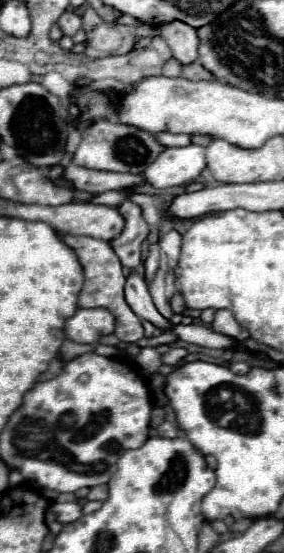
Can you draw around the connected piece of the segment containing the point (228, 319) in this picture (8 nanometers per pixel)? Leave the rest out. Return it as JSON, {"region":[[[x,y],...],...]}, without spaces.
{"region":[[[221,309],[221,311],[215,313],[215,319],[213,319],[211,327],[213,327],[217,333],[225,333],[227,337],[233,337],[233,339],[237,339],[237,341],[249,339],[249,335],[245,333],[245,329],[235,321],[235,317],[233,317],[227,309]]]}

